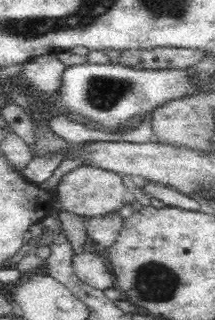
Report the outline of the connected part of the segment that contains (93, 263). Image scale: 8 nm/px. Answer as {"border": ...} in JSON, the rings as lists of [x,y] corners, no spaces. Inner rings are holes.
{"border":[[[94,251],[87,254],[79,254],[72,258],[76,276],[88,286],[104,291],[115,287],[116,278],[109,267],[107,258]]]}

